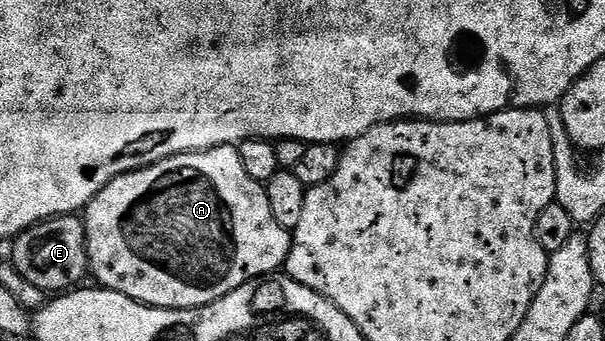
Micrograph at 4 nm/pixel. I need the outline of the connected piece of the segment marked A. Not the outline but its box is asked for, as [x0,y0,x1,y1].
[82,144,292,308]

